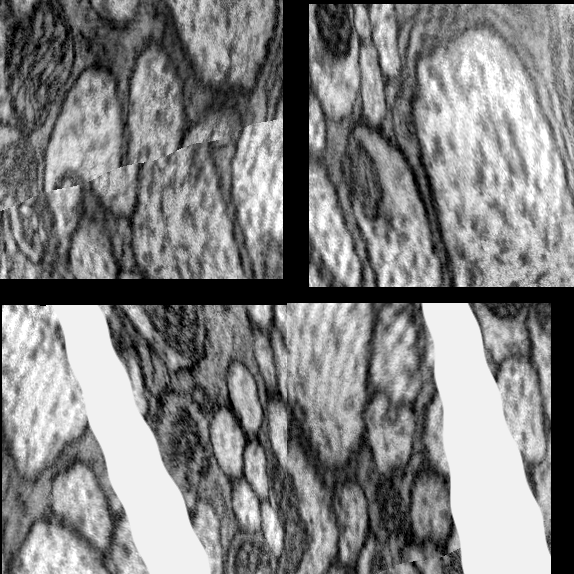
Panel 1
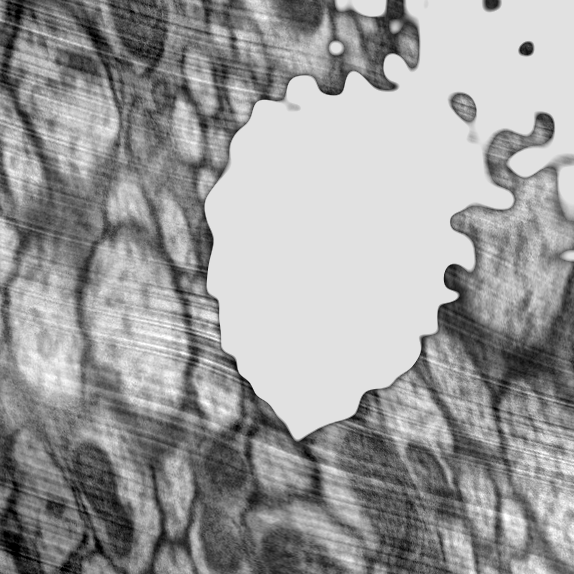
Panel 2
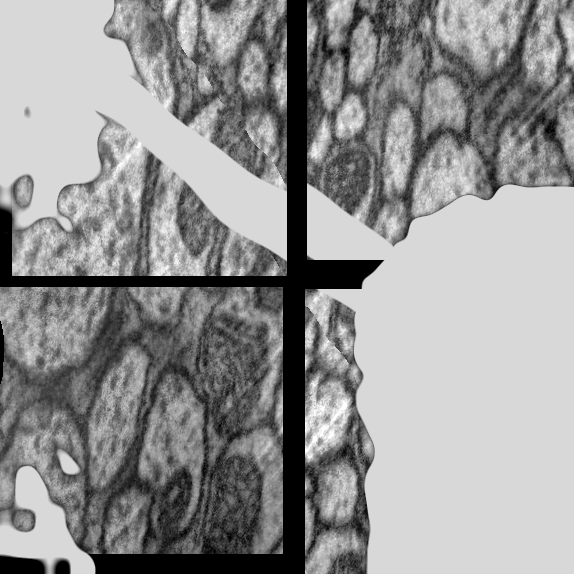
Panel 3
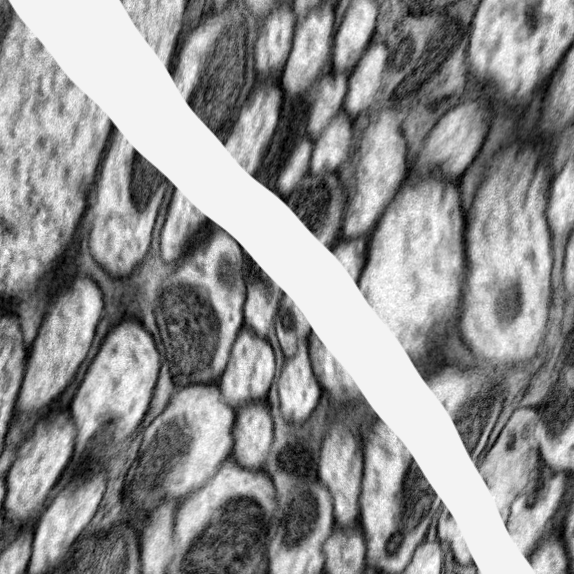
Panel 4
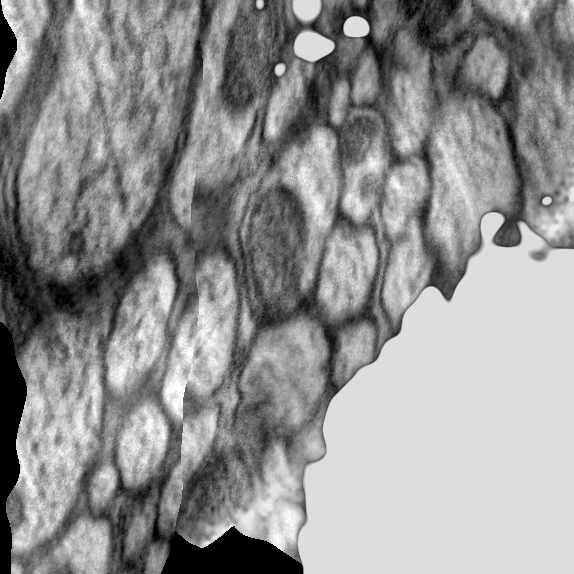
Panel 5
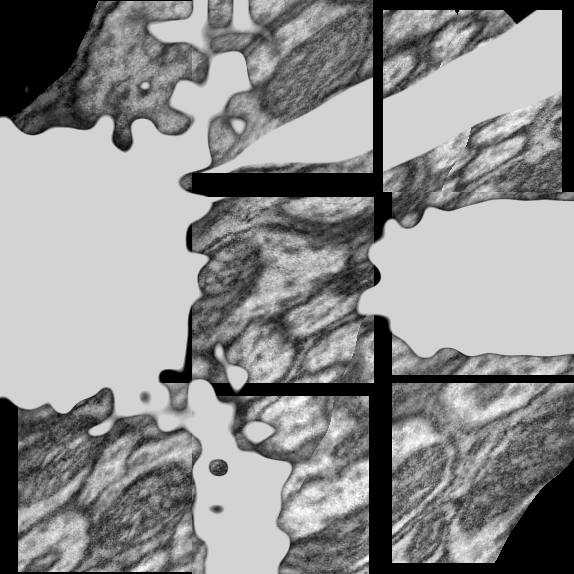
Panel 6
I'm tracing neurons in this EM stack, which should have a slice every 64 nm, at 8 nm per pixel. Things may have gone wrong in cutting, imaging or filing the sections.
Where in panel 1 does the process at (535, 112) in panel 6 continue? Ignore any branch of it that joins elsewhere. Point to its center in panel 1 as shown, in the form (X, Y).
(244, 395)

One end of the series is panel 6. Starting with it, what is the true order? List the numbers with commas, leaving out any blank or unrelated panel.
6, 5, 4, 3, 2, 1

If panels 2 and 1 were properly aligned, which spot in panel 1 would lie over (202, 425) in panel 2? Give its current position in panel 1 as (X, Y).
(375, 460)

